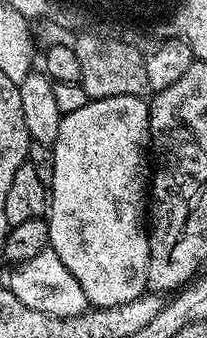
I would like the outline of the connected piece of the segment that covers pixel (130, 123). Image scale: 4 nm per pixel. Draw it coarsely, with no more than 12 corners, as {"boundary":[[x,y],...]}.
{"boundary":[[151,109],[63,116],[50,250],[92,308],[147,290]]}

